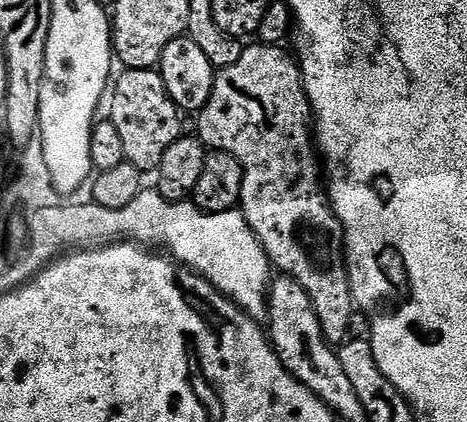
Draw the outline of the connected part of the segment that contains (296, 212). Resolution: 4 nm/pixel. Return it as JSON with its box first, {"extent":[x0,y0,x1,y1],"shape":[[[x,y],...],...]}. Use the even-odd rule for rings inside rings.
{"extent":[197,45,329,259],"shape":[[[254,45],[248,46],[241,53],[241,57],[233,65],[222,68],[216,74],[215,84],[211,90],[211,96],[202,111],[198,112],[199,132],[197,138],[204,147],[213,151],[224,151],[237,161],[243,170],[243,184],[241,185],[241,197],[239,207],[242,210],[245,221],[253,229],[253,233],[261,241],[268,259],[279,259],[279,255],[287,255],[287,247],[295,247],[295,238],[300,234],[299,226],[311,220],[311,211],[329,211],[328,204],[325,202],[325,183],[321,178],[321,159],[317,154],[317,144],[313,138],[313,116],[311,113],[311,103],[307,100],[307,94],[303,88],[303,73],[299,70],[296,56],[290,50],[282,51],[284,48],[279,45]]]}

